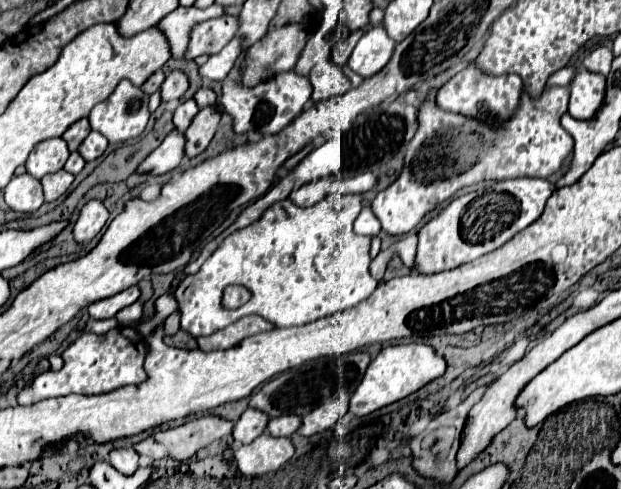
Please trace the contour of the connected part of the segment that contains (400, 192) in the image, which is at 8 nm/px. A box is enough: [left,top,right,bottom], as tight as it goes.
[372,87,574,235]

